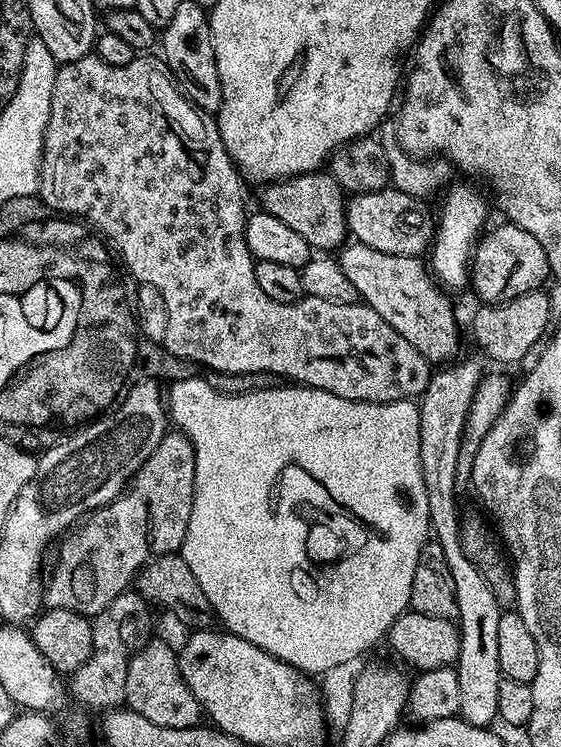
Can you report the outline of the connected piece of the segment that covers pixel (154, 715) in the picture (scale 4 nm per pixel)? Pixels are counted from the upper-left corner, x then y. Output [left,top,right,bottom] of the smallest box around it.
[123,639,198,728]

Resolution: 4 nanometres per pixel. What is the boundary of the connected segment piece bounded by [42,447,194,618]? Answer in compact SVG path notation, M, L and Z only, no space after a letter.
M165 447L163 451L157 450L144 463L144 466L139 468L125 491L114 497L104 507L97 508L95 512L91 513L79 525L80 533L76 533L76 530L69 531L59 541L59 544L61 543L60 553L56 556L52 577L49 578L48 584L46 580L42 588L42 600L49 609L61 608L76 612L80 616L95 618L97 614L109 607L107 604L115 596L122 595L127 588L130 588L145 564L157 560L159 556L179 553L180 547L184 545L186 526L190 522L190 510L192 509L193 461L189 455L180 456L178 449L167 448Z

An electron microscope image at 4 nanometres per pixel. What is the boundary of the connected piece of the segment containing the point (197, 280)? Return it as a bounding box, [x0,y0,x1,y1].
[38,54,433,404]

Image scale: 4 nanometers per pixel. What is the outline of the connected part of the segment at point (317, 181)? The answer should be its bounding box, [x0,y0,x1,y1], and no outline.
[261,172,349,249]

